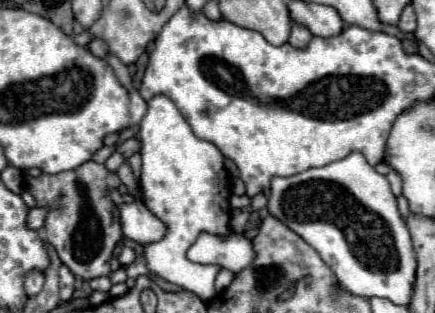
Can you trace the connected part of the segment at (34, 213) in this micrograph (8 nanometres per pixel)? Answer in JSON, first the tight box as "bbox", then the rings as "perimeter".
{"bbox":[26,208,46,230],"perimeter":[[[30,208],[28,218],[26,218],[26,226],[30,230],[40,230],[44,226],[44,218],[46,218],[46,208]]]}

